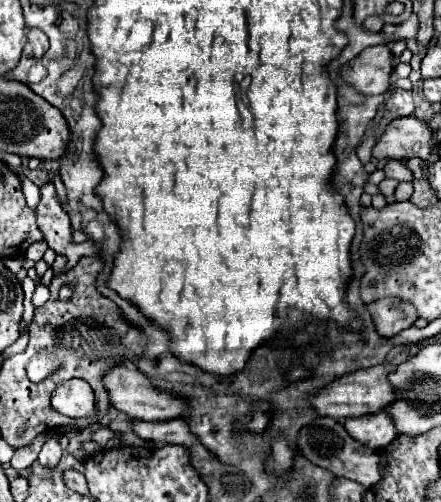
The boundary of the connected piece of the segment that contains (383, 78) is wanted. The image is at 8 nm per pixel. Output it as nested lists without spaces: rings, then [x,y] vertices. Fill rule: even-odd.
[[[388,44],[370,46],[342,68],[342,76],[362,94],[384,94],[390,88],[394,54]]]

